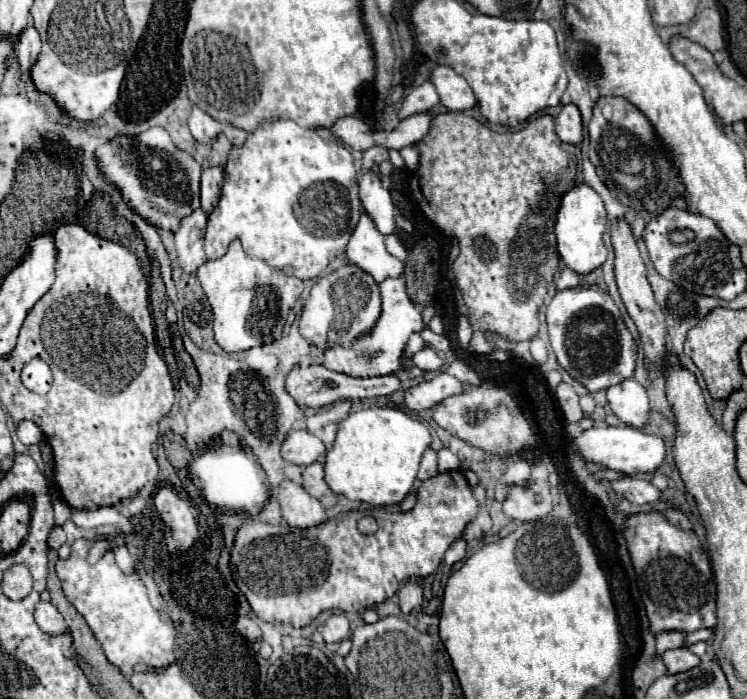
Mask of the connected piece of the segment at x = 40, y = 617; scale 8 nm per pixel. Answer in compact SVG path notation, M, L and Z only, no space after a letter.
M41 602L35 608L35 620L39 622L39 628L47 634L63 634L67 630L65 618L59 614L59 610L51 602Z

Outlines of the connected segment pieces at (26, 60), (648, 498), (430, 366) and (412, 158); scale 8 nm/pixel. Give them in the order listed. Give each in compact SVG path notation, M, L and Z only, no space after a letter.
M27 26L27 30L23 30L23 34L19 36L19 40L15 44L15 58L19 62L21 74L31 70L31 66L37 62L39 52L41 52L39 32L33 26Z
M625 476L623 480L615 480L613 490L633 504L651 504L661 498L661 490L643 476Z
M425 346L423 350L419 350L417 354L413 354L413 362L421 368L421 370L427 370L427 372L435 372L435 370L441 370L443 368L443 360L429 348Z
M415 146L403 148L403 150L401 150L401 156L403 156L403 160L405 160L405 164L407 164L409 170L415 170L415 168L419 166L419 154L417 154Z

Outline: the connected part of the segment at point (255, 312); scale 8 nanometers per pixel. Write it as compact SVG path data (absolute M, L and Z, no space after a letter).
M233 242L223 258L209 260L207 266L201 266L197 278L213 310L215 342L225 352L241 352L281 338L287 314L303 292L301 280L267 266L259 258L249 258L239 242Z

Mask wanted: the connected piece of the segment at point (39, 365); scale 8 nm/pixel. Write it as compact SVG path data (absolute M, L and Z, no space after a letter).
M31 360L31 364L25 364L21 370L21 380L23 384L37 394L45 394L51 388L53 376L51 376L51 368L47 362L43 360Z

